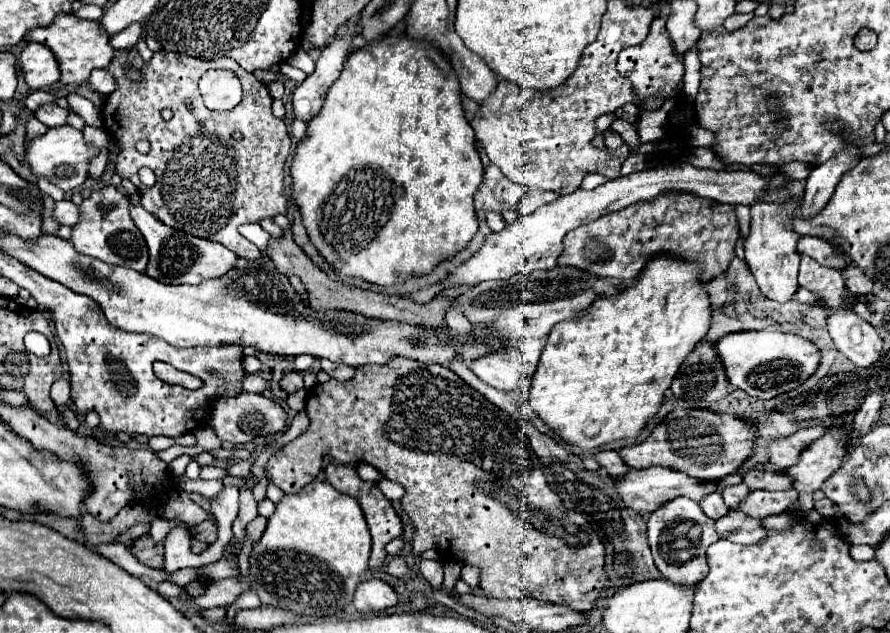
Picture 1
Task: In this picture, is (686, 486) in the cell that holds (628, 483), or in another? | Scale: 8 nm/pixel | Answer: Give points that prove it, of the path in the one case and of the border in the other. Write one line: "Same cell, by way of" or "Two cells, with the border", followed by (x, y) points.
Same cell, by way of (686, 484)

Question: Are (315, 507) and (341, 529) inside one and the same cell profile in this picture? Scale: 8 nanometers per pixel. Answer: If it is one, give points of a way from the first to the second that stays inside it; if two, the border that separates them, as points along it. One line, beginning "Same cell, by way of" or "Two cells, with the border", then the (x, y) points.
Same cell, by way of (329, 520)

